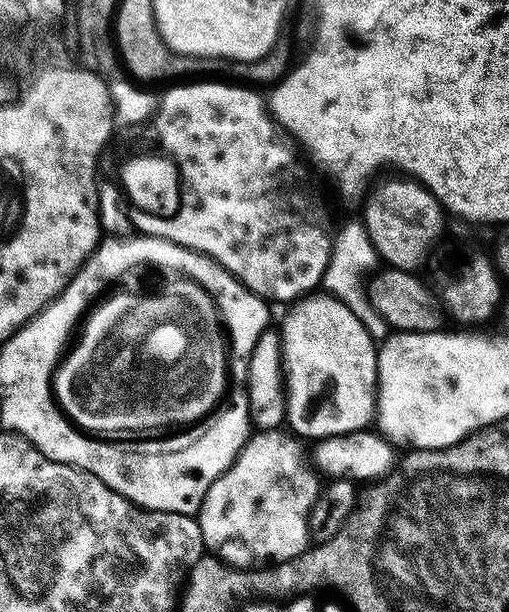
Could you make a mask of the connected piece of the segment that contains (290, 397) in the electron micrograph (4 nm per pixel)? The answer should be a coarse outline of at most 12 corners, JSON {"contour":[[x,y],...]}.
{"contour":[[330,293],[279,331],[286,422],[371,427],[378,346]]}

